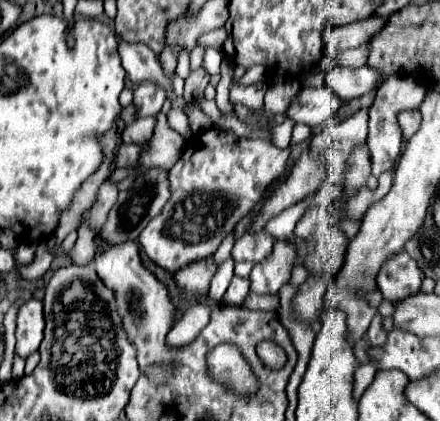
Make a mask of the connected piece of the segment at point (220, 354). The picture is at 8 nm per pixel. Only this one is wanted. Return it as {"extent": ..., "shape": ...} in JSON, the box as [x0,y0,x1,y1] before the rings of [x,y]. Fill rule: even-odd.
{"extent":[207,343,257,395],"shape":[[[225,343],[211,349],[207,363],[211,373],[221,383],[229,381],[239,395],[247,395],[247,393],[253,393],[253,389],[257,389],[255,375],[251,373],[249,365],[245,363],[245,359],[239,355],[239,351],[233,345]]]}

